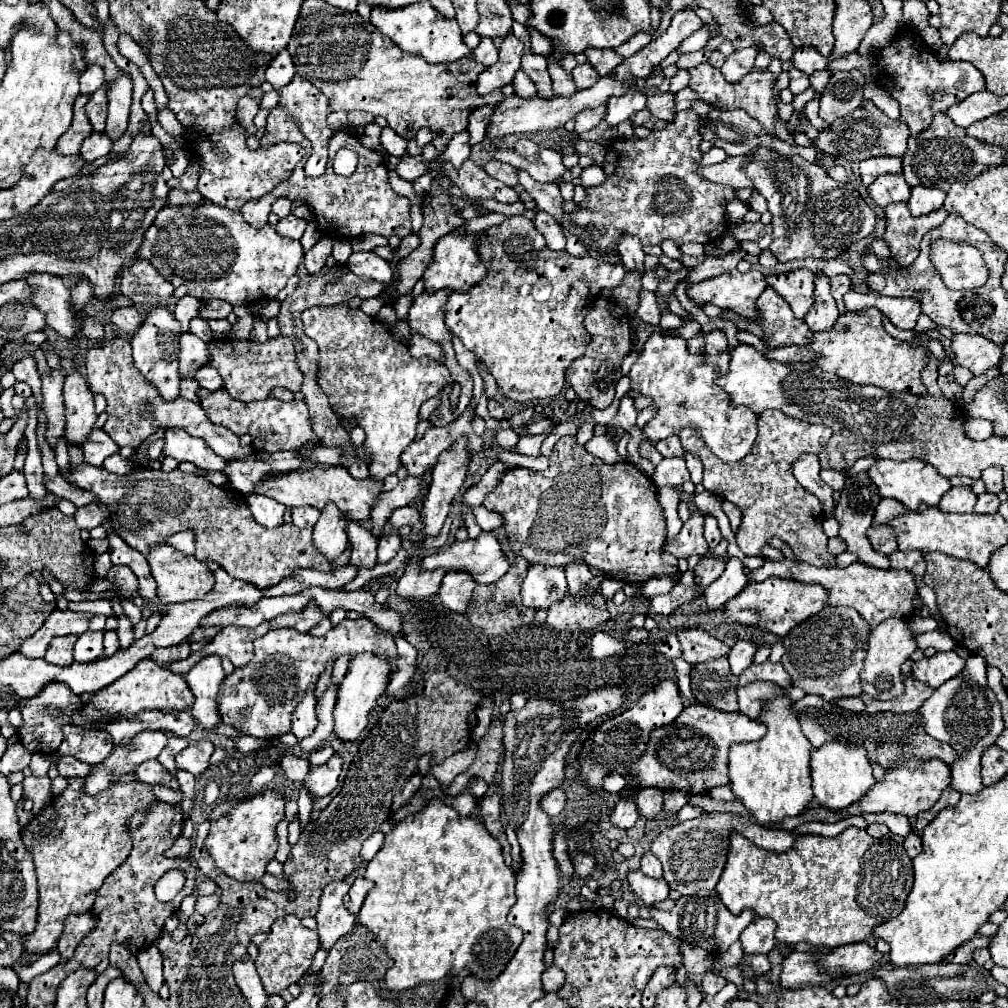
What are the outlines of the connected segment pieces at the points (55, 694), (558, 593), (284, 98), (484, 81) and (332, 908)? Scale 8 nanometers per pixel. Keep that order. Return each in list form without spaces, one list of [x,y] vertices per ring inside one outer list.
[[[48,685],[48,689],[42,689],[34,699],[20,705],[24,725],[18,729],[18,737],[24,743],[24,747],[30,753],[54,753],[60,745],[62,731],[60,727],[70,723],[70,717],[76,709],[82,707],[82,701],[78,695],[74,695],[66,685]]]
[[[530,567],[522,583],[522,603],[532,609],[548,609],[552,603],[564,599],[566,577],[560,567]]]
[[[294,77],[288,87],[280,89],[280,101],[278,109],[286,111],[300,127],[306,125],[306,139],[316,147],[316,153],[326,153],[326,145],[334,133],[334,129],[328,129],[326,117],[328,117],[328,99],[316,89],[310,81],[304,81],[304,77]]]
[[[508,35],[502,45],[500,45],[500,59],[492,69],[486,69],[478,75],[478,85],[476,91],[480,97],[512,83],[516,71],[520,69],[520,53],[522,53],[524,45],[520,45],[520,41],[516,41],[516,37]]]
[[[346,881],[330,883],[324,887],[322,899],[320,899],[320,911],[316,913],[318,921],[318,937],[320,947],[330,951],[332,945],[350,933],[356,925],[356,915],[350,913],[344,905],[344,895],[348,893],[350,885]]]

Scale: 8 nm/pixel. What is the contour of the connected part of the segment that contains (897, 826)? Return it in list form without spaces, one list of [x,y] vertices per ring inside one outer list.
[[[862,813],[866,823],[884,823],[894,835],[906,837],[910,829],[910,821],[904,815],[890,815],[890,813]]]

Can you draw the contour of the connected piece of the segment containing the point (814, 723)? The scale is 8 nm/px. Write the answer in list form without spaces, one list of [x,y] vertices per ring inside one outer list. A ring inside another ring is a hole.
[[[904,677],[904,685],[906,685],[906,693],[904,693],[904,697],[900,697],[900,701],[890,701],[890,703],[878,701],[878,699],[872,699],[870,695],[864,693],[862,701],[866,703],[866,707],[860,713],[842,709],[842,707],[832,705],[828,701],[824,703],[820,699],[820,695],[802,697],[800,701],[792,703],[792,709],[800,717],[802,731],[806,733],[806,739],[812,743],[814,749],[818,749],[826,741],[834,741],[834,739],[844,741],[844,743],[864,745],[868,751],[868,759],[872,763],[882,765],[884,769],[890,769],[904,755],[912,755],[912,757],[922,759],[922,761],[930,761],[930,759],[940,759],[944,763],[956,761],[958,755],[956,755],[955,750],[950,745],[930,737],[922,727],[920,707],[928,697],[932,697],[934,689],[924,685],[922,681],[912,679],[912,677],[910,679]]]

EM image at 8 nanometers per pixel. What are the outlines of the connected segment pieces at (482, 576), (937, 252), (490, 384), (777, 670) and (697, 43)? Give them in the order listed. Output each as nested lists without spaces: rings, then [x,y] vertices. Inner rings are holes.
[[[482,533],[478,539],[464,543],[454,541],[448,549],[420,559],[420,569],[432,571],[444,567],[444,571],[466,571],[476,583],[488,585],[498,581],[510,567],[510,561],[502,555],[494,533]]]
[[[936,239],[932,243],[932,263],[950,289],[976,289],[988,275],[980,251],[966,243]]]
[[[480,363],[480,365],[478,365],[478,371],[480,371],[482,379],[486,381],[486,389],[484,389],[484,393],[488,395],[488,399],[494,399],[494,397],[496,397],[496,393],[498,393],[498,385],[496,385],[494,377],[488,373],[488,369],[486,369],[486,365],[484,365],[484,363]]]
[[[766,661],[762,665],[750,665],[740,677],[738,677],[738,685],[748,685],[752,681],[770,681],[770,683],[776,683],[784,689],[788,689],[792,685],[786,669],[782,667],[782,663],[772,663],[772,661]]]
[[[702,27],[698,33],[692,33],[692,35],[688,37],[688,53],[700,51],[700,49],[706,45],[708,37],[710,37],[710,33],[706,33],[706,27]]]

